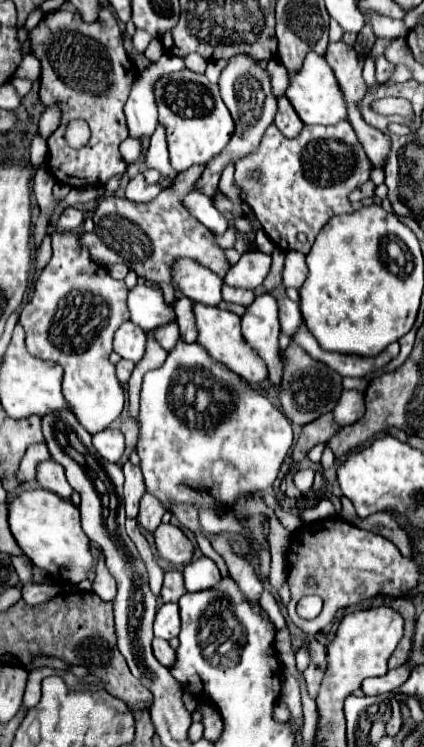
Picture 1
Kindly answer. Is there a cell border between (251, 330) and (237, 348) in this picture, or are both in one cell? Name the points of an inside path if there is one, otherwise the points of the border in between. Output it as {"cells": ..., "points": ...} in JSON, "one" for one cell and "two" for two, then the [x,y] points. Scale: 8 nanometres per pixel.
{"cells":"two","points":[[241,317],[242,336],[252,347],[252,350],[266,363],[269,377]]}

